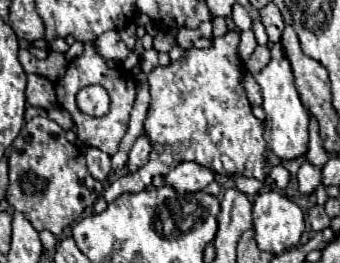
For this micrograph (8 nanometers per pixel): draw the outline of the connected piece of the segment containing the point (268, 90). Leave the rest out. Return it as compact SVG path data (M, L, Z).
M275 44L271 48L271 62L255 76L257 84L261 86L263 94L263 110L267 114L265 118L265 142L267 148L279 156L281 160L295 160L307 154L309 144L309 114L303 108L299 94L295 90L295 78L291 72L291 64L287 62L287 56L283 54L281 44Z

